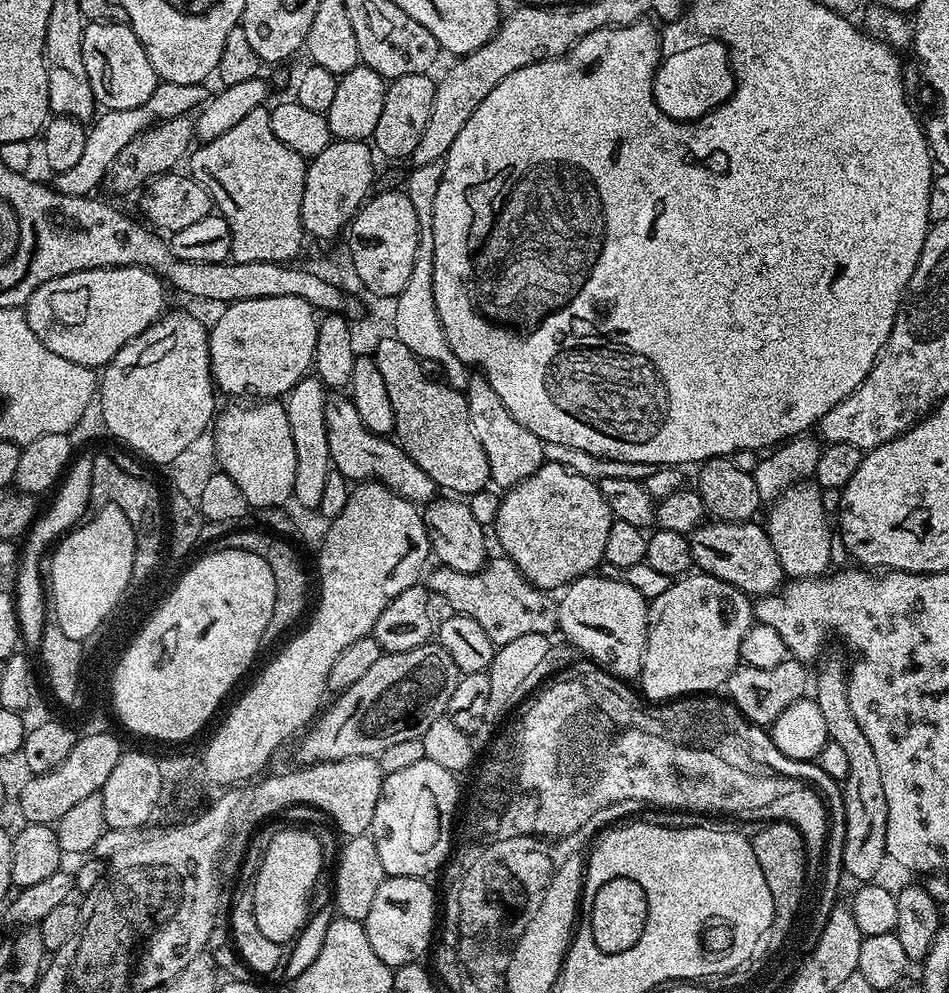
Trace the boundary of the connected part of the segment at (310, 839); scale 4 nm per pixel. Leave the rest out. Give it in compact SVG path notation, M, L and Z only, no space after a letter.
M304 828L273 831L254 882L254 919L270 942L291 945L291 940L303 930L304 919L308 916L308 899L312 896L312 887L320 880L323 868L324 848L314 833Z

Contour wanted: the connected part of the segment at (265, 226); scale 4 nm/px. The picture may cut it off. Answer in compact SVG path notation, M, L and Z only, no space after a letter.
M261 106L250 110L242 122L230 126L226 134L203 141L191 153L190 175L210 194L213 209L226 218L232 231L231 259L242 262L292 262L300 252L300 243L306 240L302 222L302 190L306 182L308 165L303 156L274 136L269 109Z

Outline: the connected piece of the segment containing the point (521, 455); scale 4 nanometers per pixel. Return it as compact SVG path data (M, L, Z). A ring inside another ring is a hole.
M482 374L469 375L468 386L463 389L463 394L470 410L470 426L474 426L474 434L478 434L482 450L486 450L492 474L491 483L497 489L507 490L520 484L546 463L544 441L538 438L538 434L530 434L530 430L526 430L526 426L522 426L522 422L518 422L510 410L506 410L502 398L494 392L494 386L487 378Z

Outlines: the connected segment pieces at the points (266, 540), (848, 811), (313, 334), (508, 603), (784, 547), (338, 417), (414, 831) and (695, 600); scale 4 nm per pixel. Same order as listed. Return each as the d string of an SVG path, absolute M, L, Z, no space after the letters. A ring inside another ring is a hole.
M259 527L256 528L248 528L245 532L228 532L225 536L217 538L214 548L218 552L227 548L246 550L250 554L258 554L258 558L263 558L266 566L270 566L270 574L274 574L274 614L270 614L270 622L266 622L266 630L262 634L262 645L270 646L287 628L295 629L296 619L300 615L301 617L305 615L310 604L308 572L304 569L299 554L288 545L289 541L285 537L268 530L261 530Z
M825 655L819 661L819 668L814 672L814 699L818 710L822 710L822 719L826 721L828 739L833 744L842 746L843 753L846 754L848 763L848 773L842 782L844 793L844 841L842 842L842 862L844 872L852 875L857 882L872 882L877 879L880 867L886 864L888 851L886 850L886 794L882 790L882 773L878 771L878 762L874 759L874 750L870 747L870 742L866 739L866 734L858 727L858 722L854 722L854 716L850 714L850 702L848 698L848 670L849 665L840 656Z
M289 296L273 300L241 300L237 308L228 306L221 312L224 313L217 318L216 325L211 325L208 333L212 379L221 393L229 392L232 396L240 396L243 392L249 392L252 395L249 397L261 401L284 398L303 376L309 375L316 358L318 316L305 300Z
M503 554L493 555L477 572L436 566L430 588L452 607L449 609L453 613L474 618L474 622L486 630L486 638L490 638L494 646L514 642L514 638L523 638L526 634L548 636L557 631L560 622L557 601L551 600L545 589L534 587L518 570L516 563Z
M812 482L791 484L786 491L771 501L768 512L766 531L770 538L770 546L774 546L774 554L778 554L778 562L782 562L782 570L789 579L808 579L825 575L832 560L832 540L834 544L834 528L828 525L828 516L824 513L824 504L820 501L821 489Z
M332 394L325 399L326 434L330 438L332 467L350 482L368 482L375 478L390 491L412 501L417 506L427 505L437 495L436 483L428 477L426 470L418 466L405 454L395 439L374 434L358 418L358 410L344 394Z
M428 759L383 777L384 785L378 806L374 806L370 835L374 846L378 846L378 859L382 861L385 877L424 878L429 875L427 872L439 869L449 859L454 848L452 819L457 819L456 799L460 796L456 780L454 773Z
M702 571L695 574L685 575L675 582L669 583L666 594L658 594L648 605L648 637L646 638L646 650L644 651L644 661L640 667L638 685L644 691L643 699L648 702L667 702L675 700L682 696L693 694L712 694L717 691L716 687L723 685L727 681L729 672L733 672L741 663L739 647L742 646L742 640L754 625L754 604L747 594L741 588L730 586L730 582L722 582L722 578L708 576Z

